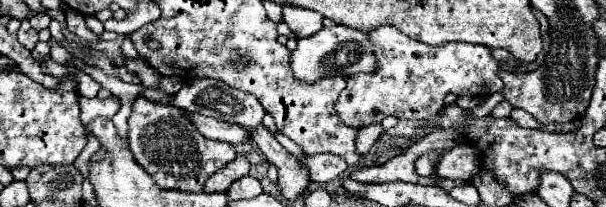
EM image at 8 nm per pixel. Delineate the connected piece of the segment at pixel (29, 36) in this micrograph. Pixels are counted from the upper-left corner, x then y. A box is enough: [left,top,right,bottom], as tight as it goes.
[18,19,38,49]

